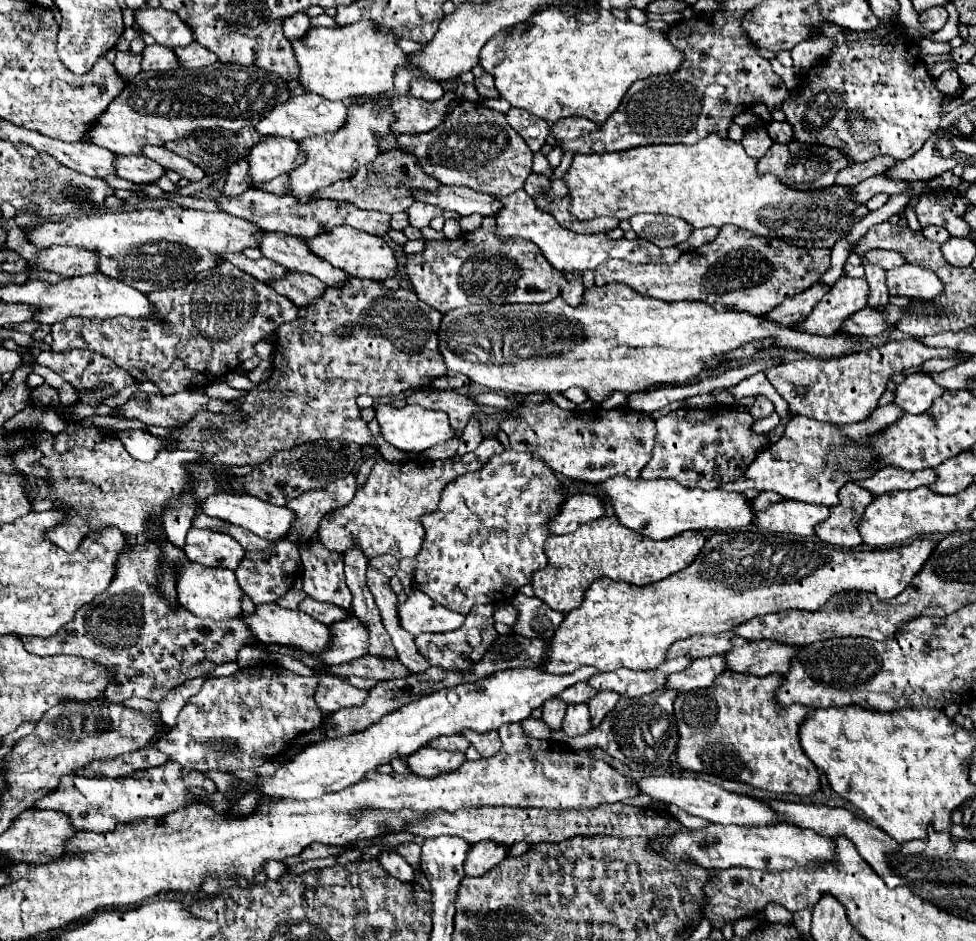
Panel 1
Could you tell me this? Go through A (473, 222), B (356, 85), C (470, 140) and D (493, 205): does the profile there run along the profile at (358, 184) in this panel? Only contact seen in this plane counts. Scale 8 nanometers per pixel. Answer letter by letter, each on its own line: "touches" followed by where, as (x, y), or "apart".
A: apart
B: apart
C: touches (420, 164)
D: touches (425, 190)

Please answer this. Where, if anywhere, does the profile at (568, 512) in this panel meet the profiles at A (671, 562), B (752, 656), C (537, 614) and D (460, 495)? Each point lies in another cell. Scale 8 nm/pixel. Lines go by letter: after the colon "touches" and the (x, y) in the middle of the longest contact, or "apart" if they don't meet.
A: touches (577, 527)
B: apart
C: apart
D: touches (557, 515)

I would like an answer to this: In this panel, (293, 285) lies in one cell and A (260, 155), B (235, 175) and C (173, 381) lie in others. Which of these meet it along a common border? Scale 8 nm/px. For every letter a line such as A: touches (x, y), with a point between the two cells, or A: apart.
A: apart
B: apart
C: touches (284, 296)

